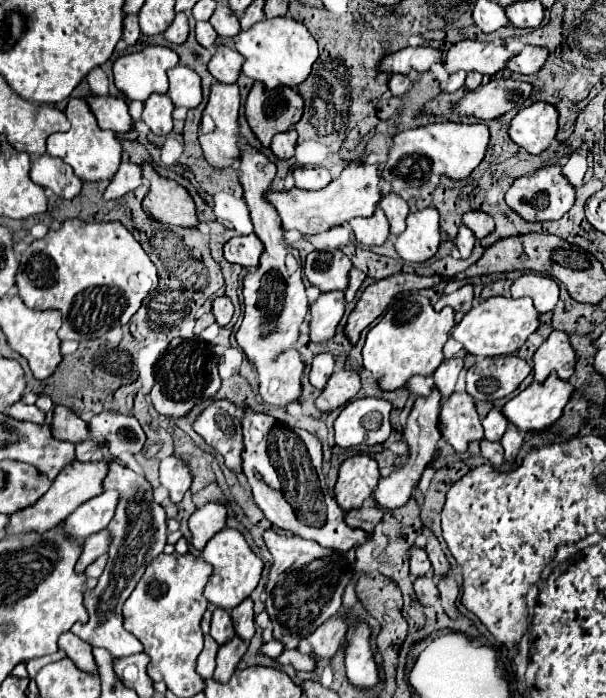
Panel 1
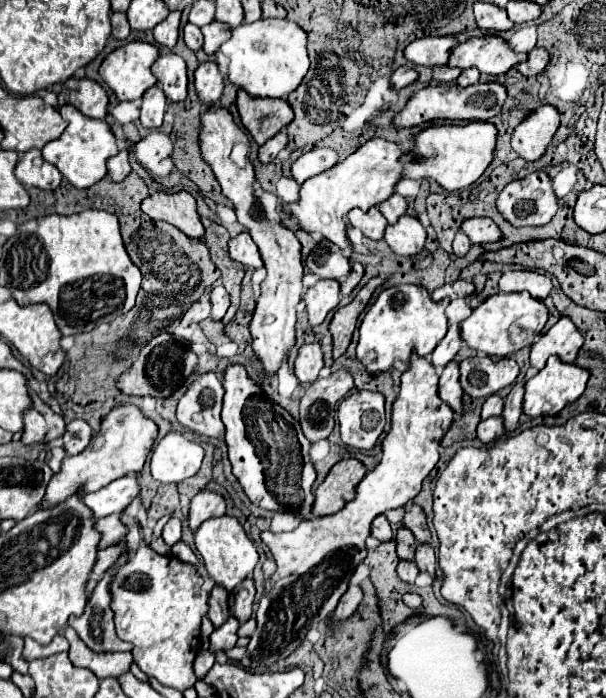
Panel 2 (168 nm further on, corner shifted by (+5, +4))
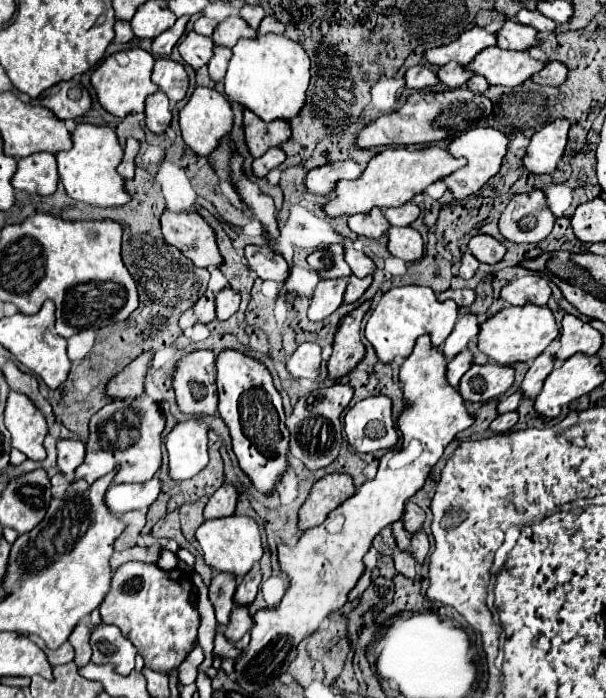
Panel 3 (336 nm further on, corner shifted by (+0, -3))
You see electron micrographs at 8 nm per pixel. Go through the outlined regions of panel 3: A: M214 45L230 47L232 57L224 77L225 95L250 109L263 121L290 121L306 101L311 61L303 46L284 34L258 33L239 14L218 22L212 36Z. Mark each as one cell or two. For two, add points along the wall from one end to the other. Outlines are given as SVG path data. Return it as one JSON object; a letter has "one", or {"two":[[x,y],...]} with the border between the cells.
{"A":{"two":[[258,33],[252,37],[242,37],[231,48]]}}

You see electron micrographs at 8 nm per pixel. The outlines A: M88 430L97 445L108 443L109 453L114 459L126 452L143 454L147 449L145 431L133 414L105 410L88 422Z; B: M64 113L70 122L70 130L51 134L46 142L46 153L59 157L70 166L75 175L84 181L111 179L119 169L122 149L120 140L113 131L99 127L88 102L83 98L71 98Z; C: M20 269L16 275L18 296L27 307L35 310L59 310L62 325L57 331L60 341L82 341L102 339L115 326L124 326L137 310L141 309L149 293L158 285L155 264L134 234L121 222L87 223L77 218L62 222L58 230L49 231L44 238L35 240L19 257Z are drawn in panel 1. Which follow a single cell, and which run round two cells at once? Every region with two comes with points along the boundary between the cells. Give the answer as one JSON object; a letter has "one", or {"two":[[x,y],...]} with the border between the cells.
{"A":"one","B":"one","C":"one"}

